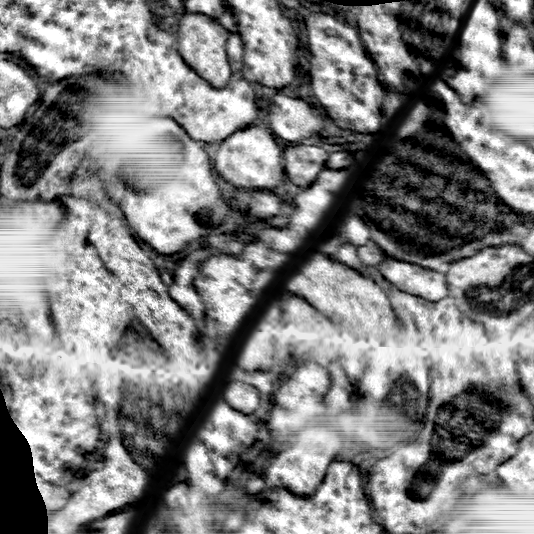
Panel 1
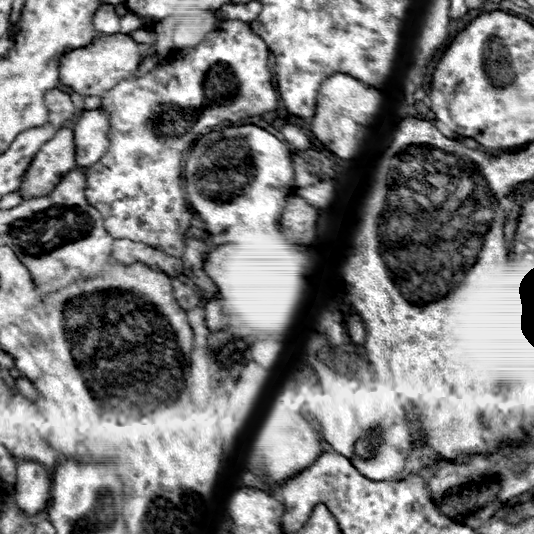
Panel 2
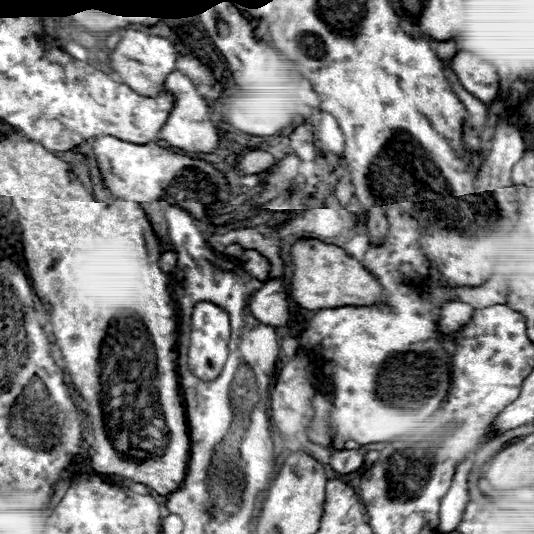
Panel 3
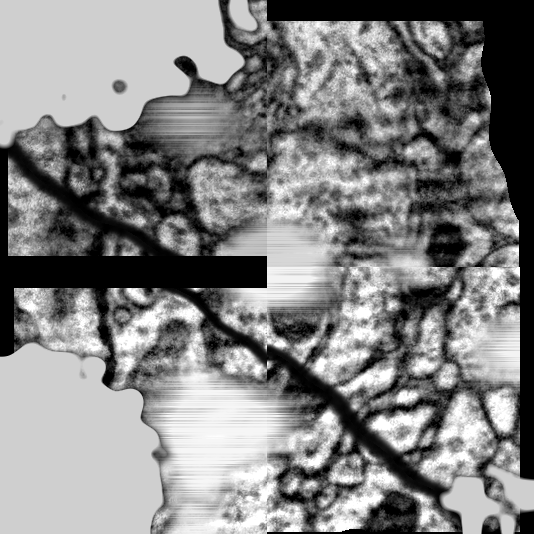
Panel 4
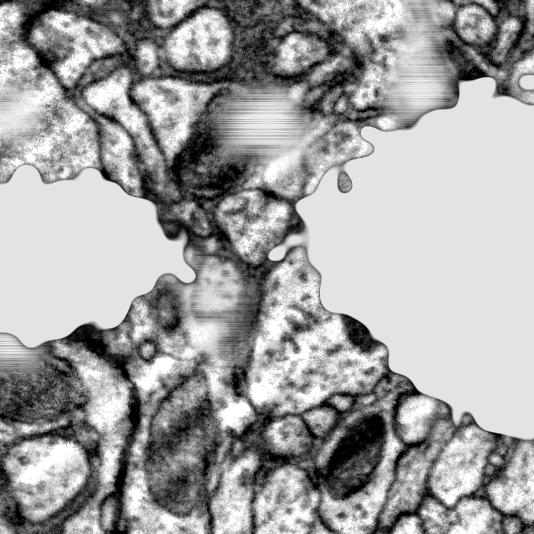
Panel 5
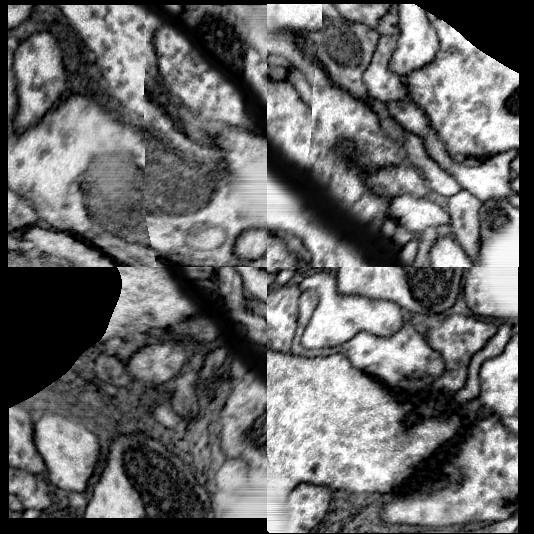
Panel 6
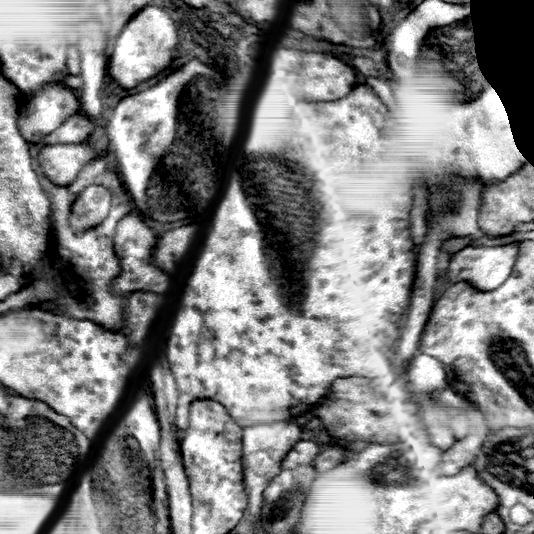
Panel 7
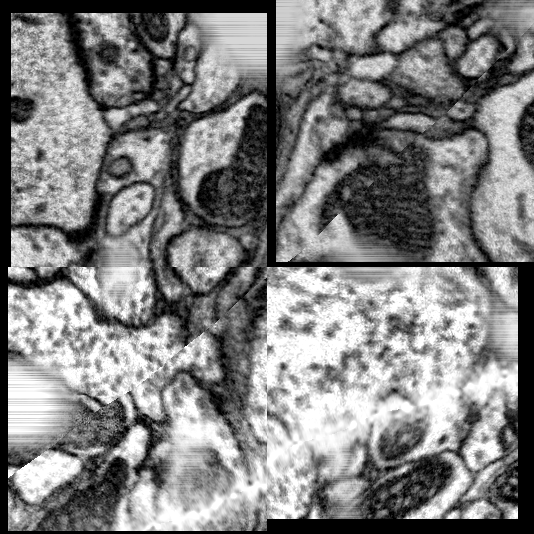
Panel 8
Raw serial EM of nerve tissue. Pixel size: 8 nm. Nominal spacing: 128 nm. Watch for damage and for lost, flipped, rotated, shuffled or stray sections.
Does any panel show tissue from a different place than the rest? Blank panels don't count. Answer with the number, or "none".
none

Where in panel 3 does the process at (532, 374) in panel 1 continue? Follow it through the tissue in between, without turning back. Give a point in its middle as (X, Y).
(521, 411)

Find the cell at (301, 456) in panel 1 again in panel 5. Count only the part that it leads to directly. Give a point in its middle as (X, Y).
(232, 509)

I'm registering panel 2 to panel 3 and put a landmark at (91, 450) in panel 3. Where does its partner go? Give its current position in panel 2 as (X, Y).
(500, 188)

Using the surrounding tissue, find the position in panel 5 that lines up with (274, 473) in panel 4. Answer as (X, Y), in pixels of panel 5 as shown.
(335, 532)

